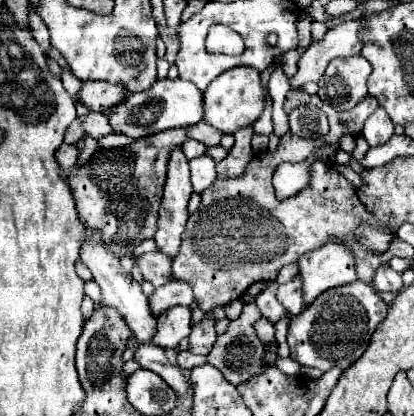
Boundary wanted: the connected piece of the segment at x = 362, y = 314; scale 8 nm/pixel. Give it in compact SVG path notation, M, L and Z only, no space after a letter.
M356 280L338 288L330 288L318 296L302 314L290 316L288 322L288 346L290 358L304 366L314 366L326 372L332 366L348 368L366 350L372 332L386 318L388 304L376 294L372 284Z

